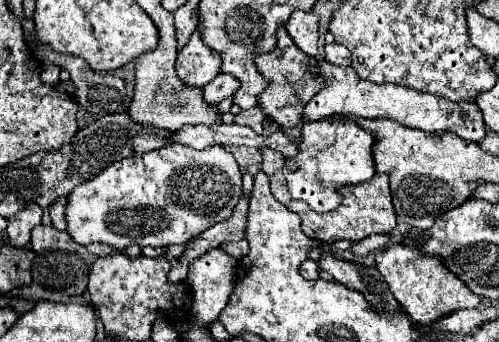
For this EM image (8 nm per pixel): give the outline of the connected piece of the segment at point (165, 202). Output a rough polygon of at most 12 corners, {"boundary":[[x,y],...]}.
{"boundary":[[226,147],[120,159],[68,197],[80,245],[184,245],[228,219]]}

